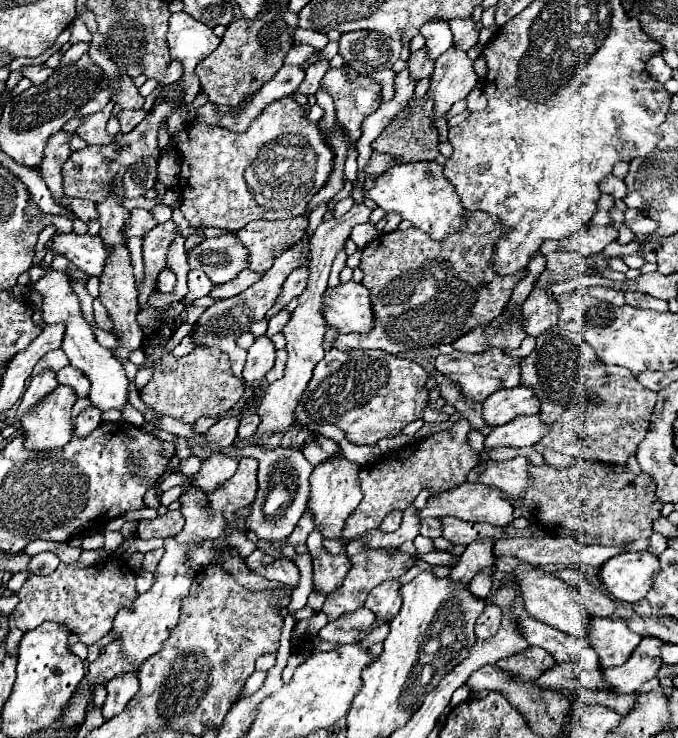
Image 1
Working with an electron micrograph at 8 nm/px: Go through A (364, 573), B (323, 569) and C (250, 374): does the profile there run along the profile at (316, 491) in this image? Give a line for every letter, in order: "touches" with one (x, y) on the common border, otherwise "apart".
A: apart
B: touches (320, 532)
C: apart

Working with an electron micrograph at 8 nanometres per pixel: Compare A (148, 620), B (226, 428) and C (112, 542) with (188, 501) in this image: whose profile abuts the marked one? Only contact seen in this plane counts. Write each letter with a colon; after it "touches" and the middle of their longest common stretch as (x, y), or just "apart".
A: touches (179, 542)
B: apart
C: apart

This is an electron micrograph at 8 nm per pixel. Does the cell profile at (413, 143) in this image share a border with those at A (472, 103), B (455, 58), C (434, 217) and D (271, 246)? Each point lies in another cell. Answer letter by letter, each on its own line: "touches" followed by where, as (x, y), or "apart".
A: apart
B: touches (433, 105)
C: touches (417, 161)
D: apart

